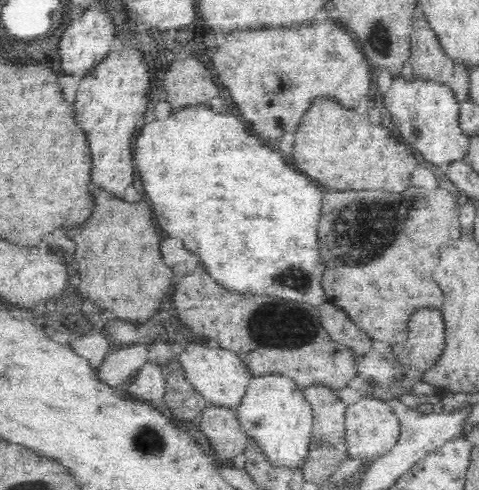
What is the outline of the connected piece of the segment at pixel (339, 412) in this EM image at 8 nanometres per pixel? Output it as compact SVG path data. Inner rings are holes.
M312 384L303 390L313 410L310 443L342 442L345 438L345 412L348 405L334 396L334 388L325 384Z

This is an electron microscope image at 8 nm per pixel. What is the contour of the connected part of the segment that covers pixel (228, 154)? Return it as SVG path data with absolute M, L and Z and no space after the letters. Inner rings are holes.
M207 104L188 105L172 112L166 120L154 120L143 124L136 136L133 148L133 163L137 166L141 180L144 180L144 188L150 204L154 208L154 216L158 220L158 226L168 232L168 236L182 238L186 248L192 252L198 252L202 264L214 280L217 280L224 288L236 290L236 292L254 292L254 294L266 294L284 300L306 303L319 307L328 303L328 297L322 290L322 276L324 276L324 262L320 256L320 244L318 244L318 222L320 222L320 210L322 210L322 196L324 192L320 186L310 180L308 176L300 174L298 170L290 168L282 155L268 148L260 136L250 130L249 124L240 116L234 116L227 112L214 112Z

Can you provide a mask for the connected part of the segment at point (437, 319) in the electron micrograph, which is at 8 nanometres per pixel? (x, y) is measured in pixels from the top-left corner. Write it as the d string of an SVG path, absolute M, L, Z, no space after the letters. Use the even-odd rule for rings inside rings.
M422 308L410 318L407 340L391 346L404 369L415 368L427 372L441 357L446 346L442 312Z

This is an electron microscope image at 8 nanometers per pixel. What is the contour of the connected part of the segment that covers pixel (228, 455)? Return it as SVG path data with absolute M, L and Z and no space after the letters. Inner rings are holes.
M211 403L204 408L197 425L207 436L216 458L224 464L243 454L252 440L241 427L236 407Z

